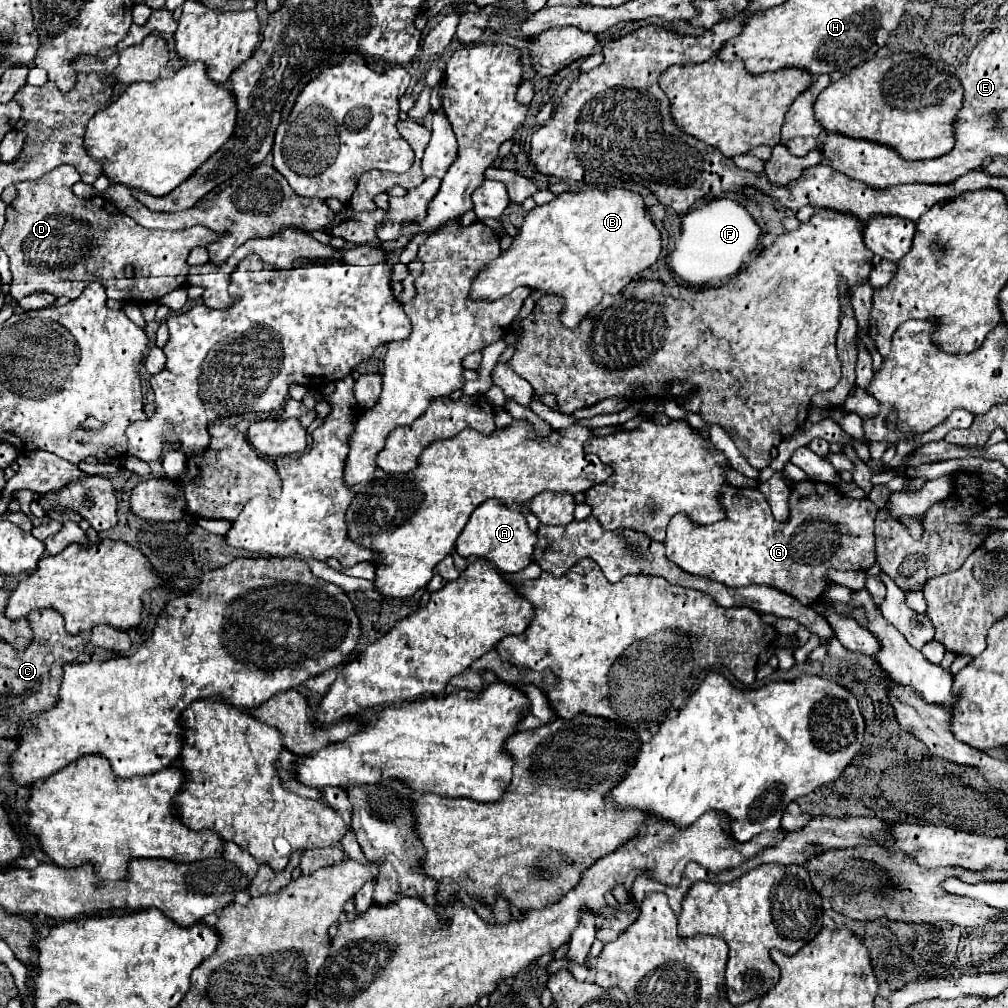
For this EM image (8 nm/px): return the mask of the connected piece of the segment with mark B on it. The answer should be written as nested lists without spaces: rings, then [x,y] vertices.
[[[619,188],[565,192],[525,216],[511,246],[475,276],[469,298],[493,302],[517,286],[527,286],[533,292],[563,298],[559,320],[563,326],[575,328],[605,294],[621,292],[659,254],[661,234],[649,220],[639,194]]]

